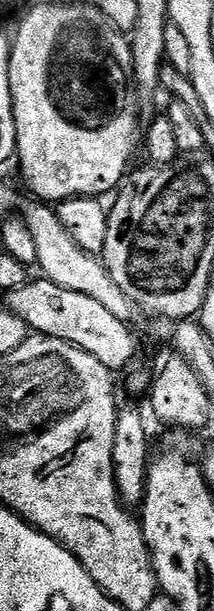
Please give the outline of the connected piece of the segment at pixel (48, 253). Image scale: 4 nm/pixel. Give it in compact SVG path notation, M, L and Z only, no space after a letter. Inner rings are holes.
M39 199L29 202L22 202L18 213L24 218L30 235L34 235L34 247L38 247L38 265L39 268L44 268L43 276L58 283L58 287L66 287L66 291L79 291L81 295L90 295L90 299L98 299L98 303L102 303L106 311L111 311L118 319L131 322L132 313L134 314L133 303L126 299L126 295L122 295L114 279L110 279L110 271L104 266L103 260L97 254L88 253L78 247L78 243L74 243L70 231L62 227L51 204Z

